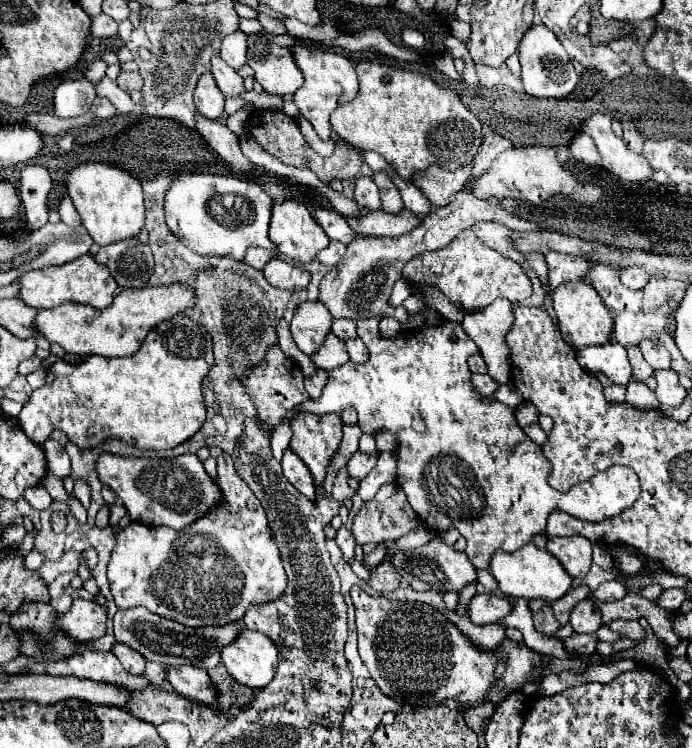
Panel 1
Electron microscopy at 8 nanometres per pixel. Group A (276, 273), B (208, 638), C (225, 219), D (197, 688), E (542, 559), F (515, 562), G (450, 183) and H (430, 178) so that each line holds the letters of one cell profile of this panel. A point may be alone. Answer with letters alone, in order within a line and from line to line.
A
B
C
D
E F
G H

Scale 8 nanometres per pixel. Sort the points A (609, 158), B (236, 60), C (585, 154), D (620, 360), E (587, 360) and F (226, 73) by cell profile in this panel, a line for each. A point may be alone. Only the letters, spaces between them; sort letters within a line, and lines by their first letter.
A
B
C
D E
F

